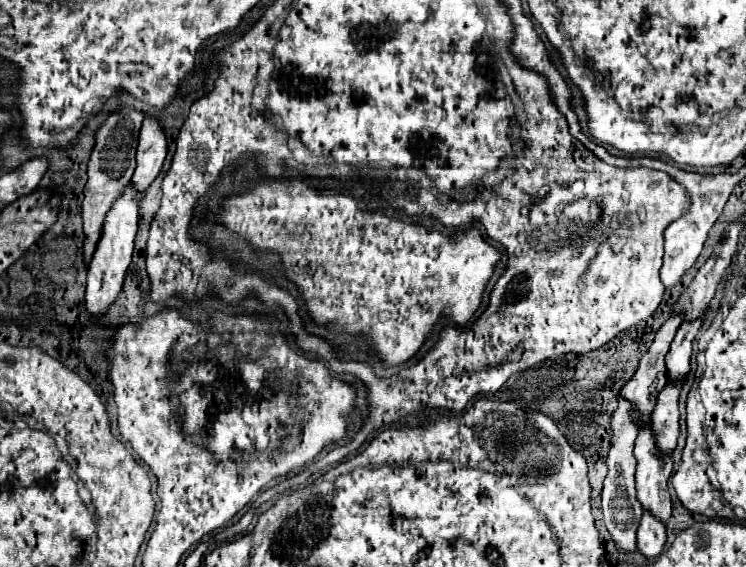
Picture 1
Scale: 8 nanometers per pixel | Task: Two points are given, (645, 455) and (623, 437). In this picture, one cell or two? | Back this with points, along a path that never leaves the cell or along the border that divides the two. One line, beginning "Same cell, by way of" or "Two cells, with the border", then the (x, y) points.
Two cells, with the border (639, 430), (639, 435), (636, 439), (634, 447), (634, 457), (636, 460), (635, 488), (636, 497), (638, 498), (638, 501), (643, 505), (643, 511)

